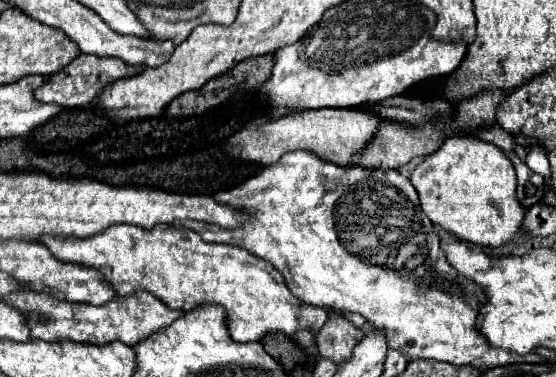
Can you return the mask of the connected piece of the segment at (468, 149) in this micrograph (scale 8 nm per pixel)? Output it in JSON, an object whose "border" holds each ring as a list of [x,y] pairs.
{"border":[[[470,136],[448,138],[434,154],[430,154],[424,162],[416,166],[416,170],[410,176],[410,182],[420,196],[420,204],[426,216],[434,224],[458,236],[460,240],[480,246],[502,246],[522,230],[526,206],[522,206],[520,200],[516,198],[516,172],[512,162],[494,144]]]}

